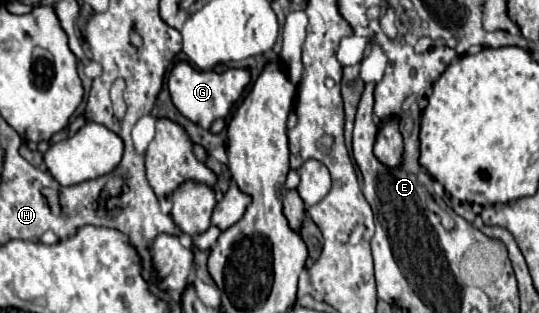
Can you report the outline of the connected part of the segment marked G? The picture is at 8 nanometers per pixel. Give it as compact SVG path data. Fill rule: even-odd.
M178 61L168 77L172 103L186 119L190 119L202 129L210 129L210 125L216 119L226 119L232 107L236 105L236 101L242 97L248 83L250 83L250 71L246 67L216 73L216 71L198 71L188 61Z

